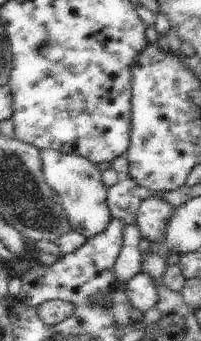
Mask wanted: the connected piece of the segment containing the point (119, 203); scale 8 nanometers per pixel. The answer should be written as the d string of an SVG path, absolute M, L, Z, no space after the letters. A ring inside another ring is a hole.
M125 178L125 180L119 180L113 186L109 186L105 204L107 204L111 218L133 220L139 204L141 204L141 196L139 196L139 188L137 188L135 180Z

